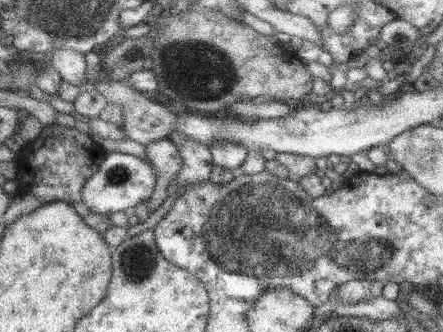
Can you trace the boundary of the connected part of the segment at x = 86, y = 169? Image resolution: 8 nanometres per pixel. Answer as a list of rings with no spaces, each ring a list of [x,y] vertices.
[[[47,125],[39,137],[27,141],[24,150],[18,154],[17,178],[19,192],[34,195],[42,205],[53,202],[65,202],[71,205],[85,224],[103,234],[113,227],[113,222],[106,215],[90,211],[82,202],[82,191],[87,180],[98,171],[106,156],[105,150],[89,136],[79,132],[75,127],[66,128],[58,125]]]

